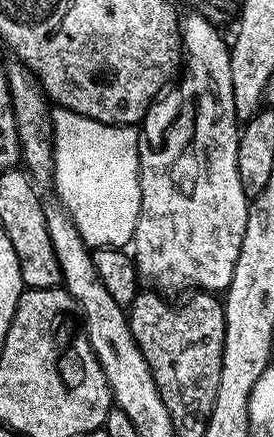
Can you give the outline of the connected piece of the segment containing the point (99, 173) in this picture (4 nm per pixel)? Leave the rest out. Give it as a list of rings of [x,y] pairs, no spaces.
[[[58,107],[56,111],[55,168],[74,167],[72,218],[87,247],[125,248],[133,240],[142,194],[138,172],[137,126],[113,127]]]

